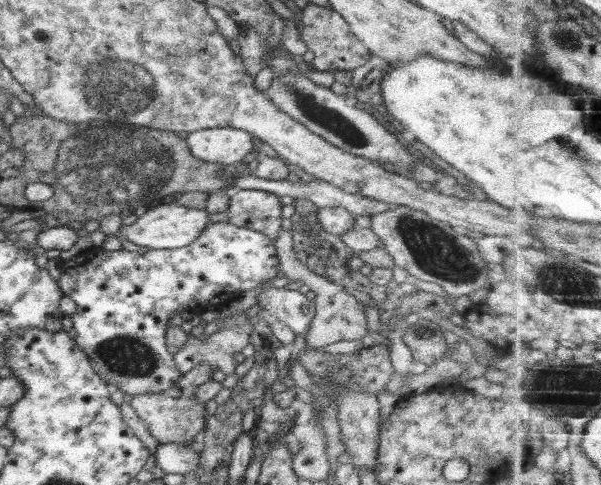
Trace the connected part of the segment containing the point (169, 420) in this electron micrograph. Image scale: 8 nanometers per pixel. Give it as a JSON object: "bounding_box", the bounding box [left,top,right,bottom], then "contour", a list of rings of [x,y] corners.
{"bounding_box":[130,361,211,444],"contour":[[[204,361],[192,368],[192,371],[182,374],[177,384],[170,389],[156,393],[146,393],[132,397],[130,405],[134,408],[140,420],[148,427],[150,434],[159,443],[192,444],[195,436],[206,428],[205,405],[194,400],[194,391],[200,384],[211,381],[211,367]]]}

